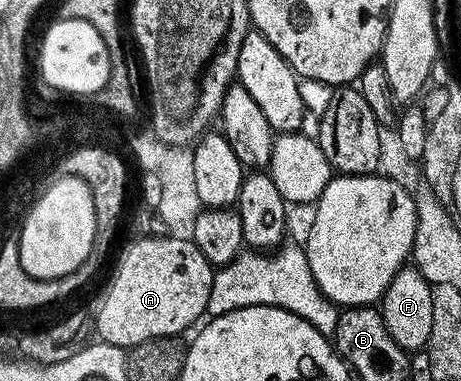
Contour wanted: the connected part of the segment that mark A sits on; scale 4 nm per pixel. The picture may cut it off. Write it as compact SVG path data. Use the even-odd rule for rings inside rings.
M142 237L137 239L118 257L118 270L106 289L102 306L96 309L96 333L99 338L113 345L133 347L157 337L172 337L185 334L193 321L201 322L208 307L208 295L212 291L215 266L200 255L191 240L165 237Z

